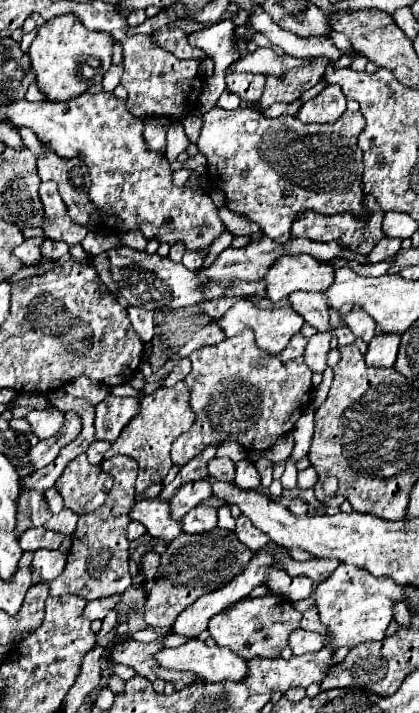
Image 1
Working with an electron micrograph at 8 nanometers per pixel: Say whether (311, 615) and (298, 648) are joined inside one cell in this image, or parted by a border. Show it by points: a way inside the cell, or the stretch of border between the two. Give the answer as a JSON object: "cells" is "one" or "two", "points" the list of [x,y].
{"cells":"two","points":[[300,629],[321,634],[325,638],[326,642]]}

